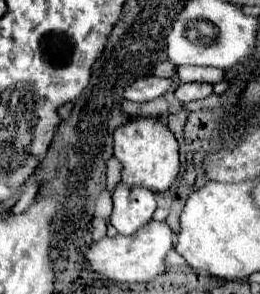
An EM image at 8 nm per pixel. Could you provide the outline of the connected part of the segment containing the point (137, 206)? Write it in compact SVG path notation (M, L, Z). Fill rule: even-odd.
M117 183L113 191L113 213L109 223L121 235L131 235L151 221L155 207L155 193L147 187L127 187Z

